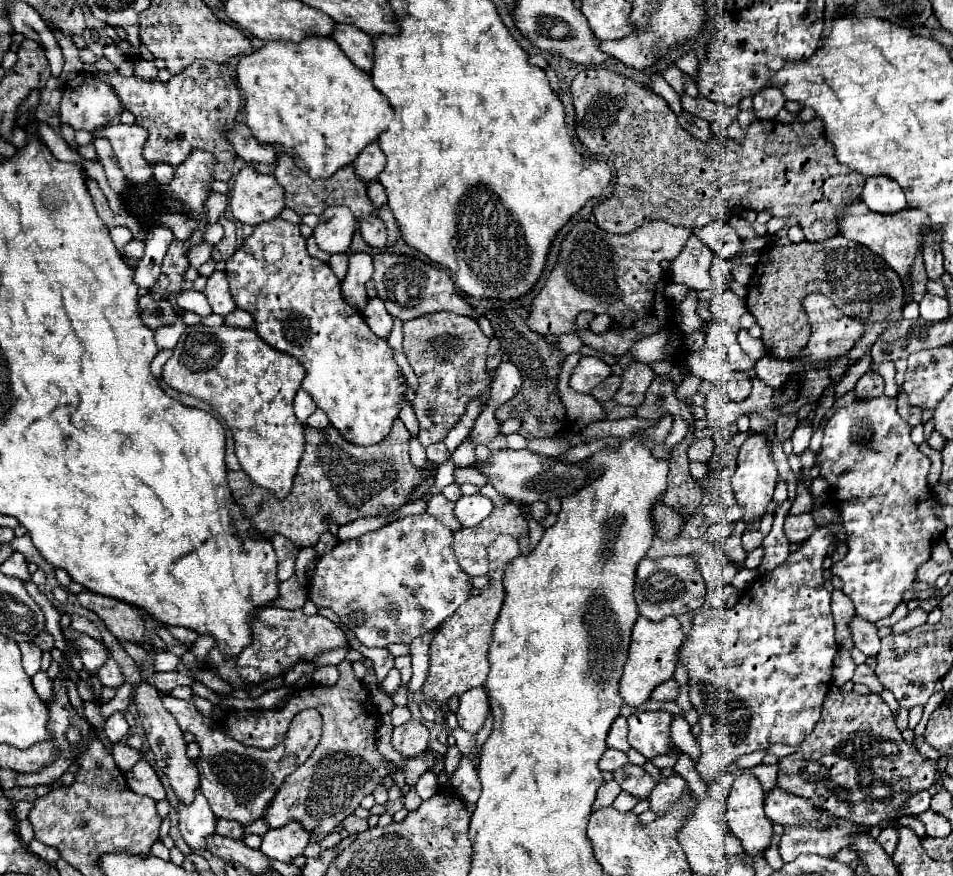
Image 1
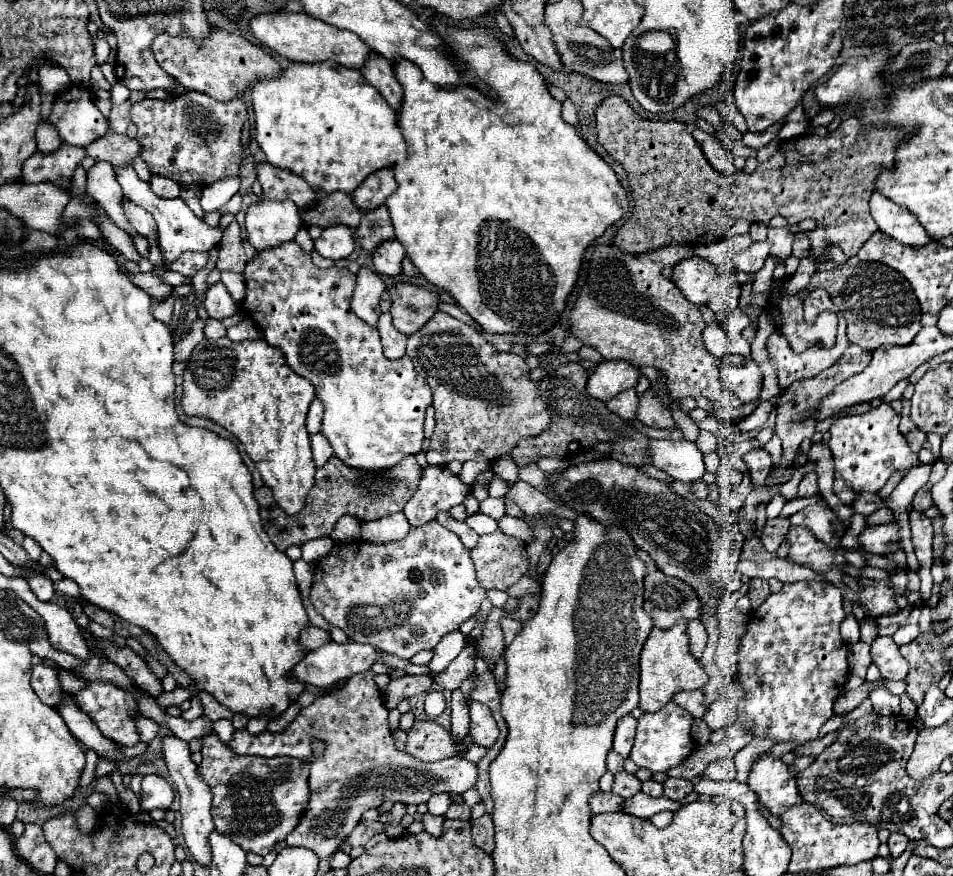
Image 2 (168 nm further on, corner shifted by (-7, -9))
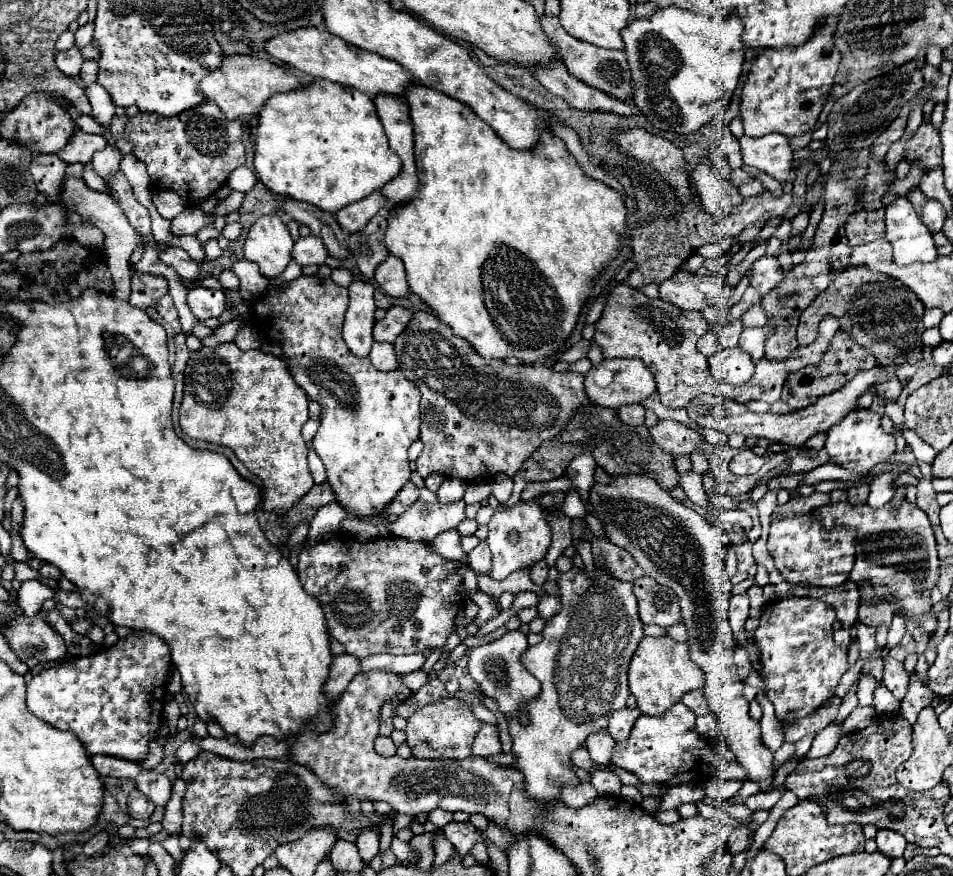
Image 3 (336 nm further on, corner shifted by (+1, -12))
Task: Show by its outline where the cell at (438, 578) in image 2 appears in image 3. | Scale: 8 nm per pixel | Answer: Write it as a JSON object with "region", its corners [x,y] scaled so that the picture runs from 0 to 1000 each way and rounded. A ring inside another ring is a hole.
{"region":[[[350,611],[346,618],[334,618],[319,624],[313,634],[313,659],[323,677],[327,677],[340,695],[346,725],[363,739],[363,745],[382,752],[395,745],[428,748],[445,741],[464,739],[476,718],[476,707],[487,691],[481,670],[487,661],[489,645],[468,640],[447,620],[422,613],[401,613],[392,618],[371,618],[363,611]]]}

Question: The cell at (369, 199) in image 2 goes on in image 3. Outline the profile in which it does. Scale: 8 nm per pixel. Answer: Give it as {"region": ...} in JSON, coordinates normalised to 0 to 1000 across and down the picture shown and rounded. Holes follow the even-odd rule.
{"region":[[[390,220],[386,227],[380,227],[378,232],[369,232],[365,236],[357,239],[353,243],[353,252],[361,264],[374,266],[374,264],[380,264],[384,259],[384,255],[403,236],[405,236],[403,225],[397,220]]]}

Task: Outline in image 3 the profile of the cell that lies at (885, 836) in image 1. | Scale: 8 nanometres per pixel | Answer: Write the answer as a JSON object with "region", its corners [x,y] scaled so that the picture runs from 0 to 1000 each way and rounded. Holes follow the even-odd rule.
{"region":[[[923,946],[919,951],[919,962],[921,962],[921,971],[925,971],[928,976],[932,978],[946,978],[949,969],[951,969],[951,958],[940,951],[940,949],[934,949],[934,946]]]}

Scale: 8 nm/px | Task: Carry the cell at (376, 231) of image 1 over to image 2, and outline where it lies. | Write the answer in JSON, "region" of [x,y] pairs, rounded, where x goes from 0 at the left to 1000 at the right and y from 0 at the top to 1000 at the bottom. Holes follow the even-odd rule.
{"region":[[[413,272],[413,274],[403,274],[399,279],[399,283],[395,283],[390,288],[390,297],[392,297],[392,306],[399,313],[407,313],[407,315],[416,315],[420,313],[420,299],[426,292],[424,281]]]}

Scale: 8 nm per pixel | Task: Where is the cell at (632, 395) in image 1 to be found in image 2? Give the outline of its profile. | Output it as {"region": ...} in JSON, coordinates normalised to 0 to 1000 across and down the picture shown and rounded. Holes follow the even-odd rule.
{"region":[[[680,443],[676,450],[669,452],[669,466],[667,466],[667,477],[686,489],[709,489],[709,482],[705,479],[705,473],[701,466],[695,463],[690,457],[688,447]]]}

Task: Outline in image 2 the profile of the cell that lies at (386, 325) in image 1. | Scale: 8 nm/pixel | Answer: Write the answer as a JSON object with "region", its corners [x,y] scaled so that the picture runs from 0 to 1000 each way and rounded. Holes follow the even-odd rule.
{"region":[[[399,358],[399,368],[397,368],[397,379],[401,386],[401,395],[403,395],[403,404],[405,409],[422,409],[426,404],[426,384],[416,377],[416,372],[411,370],[411,361]]]}

